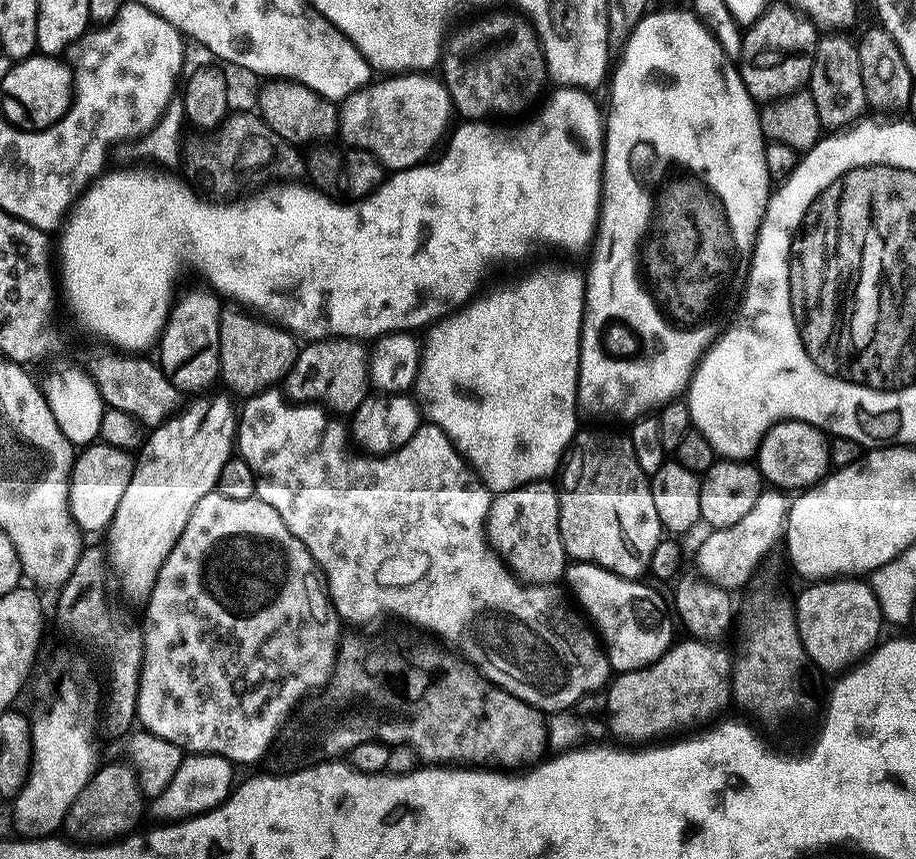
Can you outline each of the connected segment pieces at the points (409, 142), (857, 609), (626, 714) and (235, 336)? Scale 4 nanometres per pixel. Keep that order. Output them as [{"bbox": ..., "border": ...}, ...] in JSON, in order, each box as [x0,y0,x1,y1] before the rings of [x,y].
[{"bbox":[338,74,453,169],"border":[[[406,74],[388,79],[392,80],[377,79],[344,96],[338,108],[338,136],[345,140],[348,148],[361,148],[374,154],[385,169],[414,168],[425,159],[424,154],[431,150],[433,142],[445,139],[440,124],[450,124],[453,119],[452,99],[443,83],[437,77],[435,80],[432,74],[424,74],[421,80],[410,80]]]},{"bbox":[795,578,881,674],"border":[[[829,578],[812,582],[800,597],[795,597],[798,634],[813,665],[835,674],[843,673],[863,660],[881,639],[880,607],[871,587],[862,581],[860,578]]]},{"bbox":[606,638,733,746],"border":[[[684,638],[681,644],[680,641],[673,643],[663,656],[659,656],[648,667],[619,673],[606,692],[606,708],[607,711],[612,711],[611,735],[613,732],[625,745],[644,746],[649,742],[659,741],[656,740],[659,736],[668,736],[671,732],[680,732],[683,728],[692,728],[695,724],[706,723],[707,720],[715,721],[715,716],[723,710],[724,703],[729,703],[730,700],[733,663],[733,657],[727,656],[715,643]]]},{"bbox":[220,310,298,398],"border":[[[224,310],[220,313],[220,380],[230,391],[237,392],[240,398],[247,398],[256,396],[260,392],[275,389],[283,381],[296,361],[298,340],[285,328],[262,318],[255,318],[245,311],[236,311],[240,312]]]}]

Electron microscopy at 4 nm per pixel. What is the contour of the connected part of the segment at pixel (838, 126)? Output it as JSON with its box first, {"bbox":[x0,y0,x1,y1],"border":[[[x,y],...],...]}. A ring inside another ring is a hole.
{"bbox":[806,34,868,130],"border":[[[828,34],[825,36],[828,37],[825,40],[823,37],[816,45],[816,61],[812,67],[812,77],[808,79],[806,88],[807,91],[812,93],[814,106],[818,106],[818,118],[820,119],[821,129],[844,130],[857,123],[863,117],[860,115],[866,112],[868,108],[866,94],[862,90],[862,70],[858,66],[858,50],[853,41],[850,42],[842,37],[845,35]]]}

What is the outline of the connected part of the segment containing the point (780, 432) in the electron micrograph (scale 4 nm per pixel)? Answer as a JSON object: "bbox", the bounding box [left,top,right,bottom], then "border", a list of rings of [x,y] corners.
{"bbox":[758,420,830,490],"border":[[[779,420],[769,432],[762,438],[758,449],[758,467],[760,475],[769,485],[780,490],[807,490],[813,484],[820,483],[830,472],[830,440],[824,429],[815,428],[813,424],[807,424],[805,420]]]}

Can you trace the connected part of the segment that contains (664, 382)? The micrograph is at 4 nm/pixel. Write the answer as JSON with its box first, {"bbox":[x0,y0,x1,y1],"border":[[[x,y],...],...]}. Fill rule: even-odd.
{"bbox":[576,11,774,422],"border":[[[649,11],[638,22],[638,26],[634,30],[634,34],[630,34],[628,44],[619,53],[620,65],[615,65],[614,71],[610,76],[610,84],[612,80],[612,105],[609,106],[608,112],[606,108],[606,131],[604,134],[604,171],[602,173],[602,195],[600,198],[600,214],[596,217],[596,234],[590,245],[590,253],[592,252],[592,265],[586,271],[586,287],[584,289],[584,321],[580,327],[580,365],[578,366],[578,382],[576,383],[576,403],[581,413],[589,412],[592,416],[609,416],[612,420],[628,420],[627,422],[635,422],[653,408],[659,409],[668,403],[669,400],[677,399],[687,389],[694,369],[697,367],[698,361],[704,354],[720,339],[722,335],[722,327],[720,328],[720,316],[724,316],[727,312],[732,312],[740,304],[740,295],[744,292],[744,283],[748,280],[748,272],[754,268],[754,253],[756,250],[757,237],[760,234],[760,226],[764,223],[764,211],[768,209],[768,198],[774,188],[774,181],[766,170],[766,154],[764,153],[765,139],[764,131],[760,125],[760,114],[758,111],[757,101],[753,100],[752,95],[746,90],[746,86],[740,77],[739,67],[726,55],[722,50],[722,46],[718,46],[718,42],[706,30],[703,23],[692,15],[691,11],[684,12],[655,12]],[[628,332],[632,336],[636,336],[636,340],[640,343],[640,349],[637,350],[636,356],[624,356],[628,352]]]}

